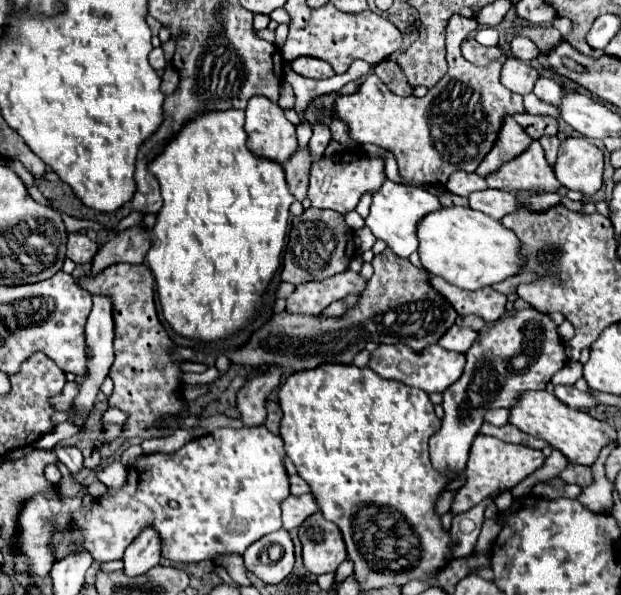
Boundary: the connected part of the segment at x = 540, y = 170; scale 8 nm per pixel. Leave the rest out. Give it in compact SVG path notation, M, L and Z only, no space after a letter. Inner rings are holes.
M538 140L530 144L530 148L514 158L512 162L506 162L496 174L490 174L486 178L488 188L506 190L506 192L558 192L560 182L554 176L554 170L544 160L544 150Z

